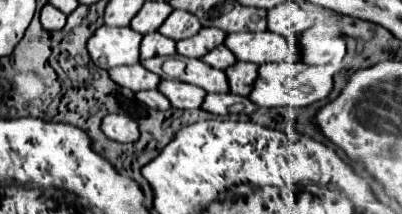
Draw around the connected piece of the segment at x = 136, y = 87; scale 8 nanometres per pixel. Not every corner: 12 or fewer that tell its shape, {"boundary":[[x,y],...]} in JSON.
{"boundary":[[139,63],[113,67],[109,77],[131,91],[157,89],[159,75]]}

